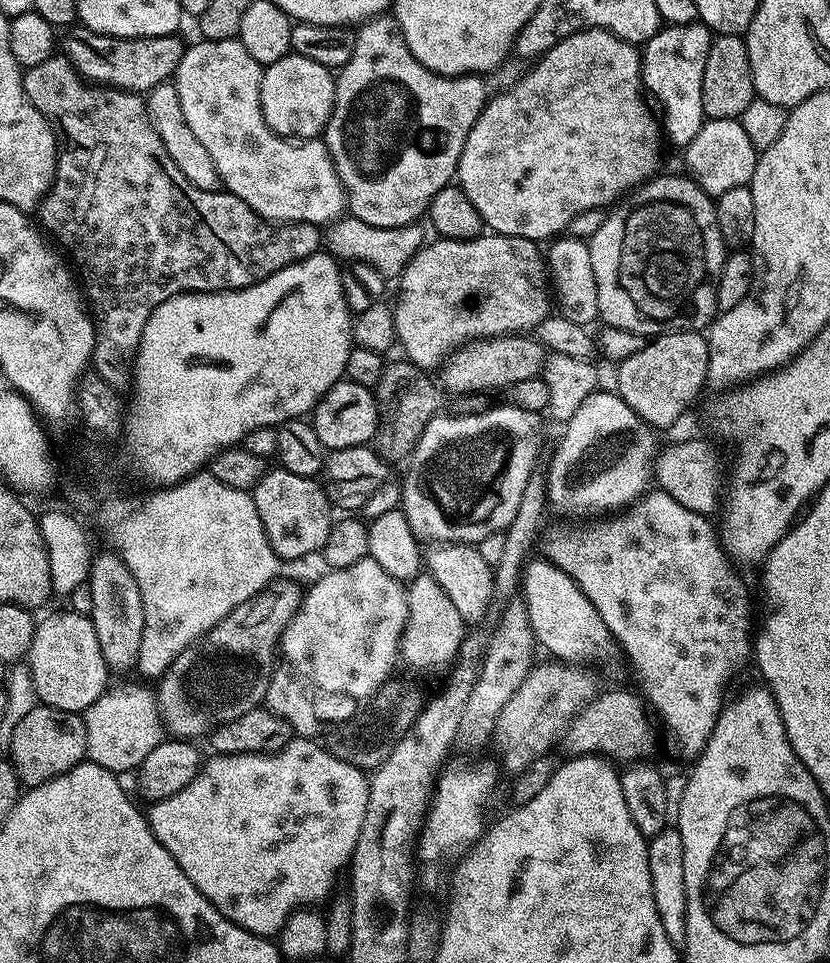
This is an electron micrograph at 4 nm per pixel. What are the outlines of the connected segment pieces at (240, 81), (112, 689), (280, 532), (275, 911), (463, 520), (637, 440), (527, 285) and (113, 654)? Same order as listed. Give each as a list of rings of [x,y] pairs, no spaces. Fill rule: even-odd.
[[[200,38],[197,41],[197,44],[189,43],[185,47],[182,54],[182,62],[178,62],[176,67],[174,83],[178,90],[178,98],[182,98],[182,114],[186,114],[186,126],[190,126],[190,130],[194,130],[194,135],[198,137],[198,142],[202,142],[202,146],[206,146],[206,151],[209,152],[210,158],[213,160],[214,166],[220,175],[221,185],[227,191],[234,193],[238,198],[242,198],[242,202],[246,202],[246,206],[250,206],[250,210],[254,210],[264,220],[271,220],[273,224],[328,226],[341,219],[346,212],[346,193],[336,173],[334,162],[328,153],[328,145],[320,138],[294,140],[287,136],[279,136],[274,130],[270,130],[270,126],[262,114],[262,102],[260,101],[260,87],[264,77],[264,68],[258,62],[254,62],[254,58],[250,58],[250,54],[246,54],[246,46],[242,46],[239,39],[206,40]]]
[[[116,684],[105,688],[104,693],[82,713],[86,726],[86,746],[88,747],[87,759],[91,763],[102,766],[106,770],[123,774],[139,769],[140,764],[158,746],[162,739],[162,725],[160,711],[156,709],[156,694],[151,687],[144,684]]]
[[[279,466],[265,471],[264,477],[251,489],[252,501],[262,518],[266,538],[281,561],[300,560],[311,552],[319,553],[334,523],[334,505],[327,492],[311,476],[290,474]]]
[[[293,738],[281,752],[213,755],[211,757],[213,760],[209,764],[207,761],[201,767],[199,774],[185,788],[178,790],[178,794],[170,794],[155,801],[151,805],[153,808],[147,809],[146,812],[146,819],[154,838],[158,838],[158,842],[170,854],[170,858],[174,858],[174,862],[178,862],[178,866],[182,866],[182,874],[186,874],[186,878],[190,878],[190,882],[194,882],[194,886],[198,886],[201,894],[227,920],[242,926],[255,936],[275,937],[283,926],[284,919],[290,913],[298,908],[315,905],[317,903],[315,900],[324,902],[329,899],[330,893],[336,886],[334,885],[336,875],[343,867],[345,869],[352,859],[352,851],[358,842],[358,830],[362,830],[362,818],[366,818],[369,777],[366,775],[365,769],[355,768],[353,764],[346,762],[335,751],[327,752],[322,745],[315,744],[316,742],[312,738]]]
[[[488,408],[485,412],[472,412],[469,416],[444,416],[438,414],[422,430],[422,438],[418,438],[416,449],[407,461],[408,473],[402,479],[402,511],[406,522],[410,522],[410,530],[424,542],[451,542],[454,544],[479,545],[482,538],[495,532],[503,532],[514,522],[514,514],[518,514],[518,506],[522,502],[522,494],[526,494],[526,482],[537,471],[536,459],[540,456],[540,447],[544,444],[544,424],[536,412],[528,408]]]
[[[615,391],[592,392],[590,398],[574,410],[574,418],[570,418],[563,428],[564,433],[556,444],[556,453],[546,471],[547,507],[551,511],[561,512],[564,516],[596,516],[599,512],[612,512],[615,508],[627,509],[649,491],[648,483],[653,483],[654,461],[658,456],[657,433],[645,420],[638,418],[638,414],[634,414],[634,410],[630,410]]]
[[[481,234],[473,240],[436,238],[433,241],[433,244],[431,241],[419,248],[400,272],[400,289],[392,308],[399,347],[404,347],[403,355],[416,367],[439,369],[454,352],[469,342],[528,334],[550,315],[550,277],[537,241],[499,234]]]
[[[97,551],[92,557],[86,583],[92,599],[92,625],[98,634],[98,646],[102,646],[102,658],[109,669],[135,669],[138,646],[142,646],[144,637],[144,607],[134,574],[130,574],[126,562],[115,551]]]

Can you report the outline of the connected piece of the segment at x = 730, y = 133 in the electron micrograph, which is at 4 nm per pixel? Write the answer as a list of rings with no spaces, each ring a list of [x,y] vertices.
[[[739,119],[709,120],[694,134],[692,141],[683,149],[684,160],[688,163],[687,175],[706,195],[713,198],[726,194],[726,190],[751,185],[756,169],[758,150],[750,142],[746,130],[742,130]]]

